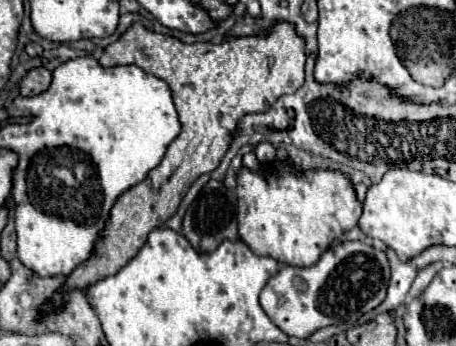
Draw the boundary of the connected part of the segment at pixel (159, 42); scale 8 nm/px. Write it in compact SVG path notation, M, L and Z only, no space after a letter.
M288 21L274 23L274 27L266 35L234 37L234 39L226 39L222 43L206 43L206 41L182 43L180 39L176 39L172 35L162 35L162 33L152 31L152 29L146 29L142 23L132 23L126 29L126 33L120 35L118 41L110 43L104 49L102 57L98 59L102 67L108 67L108 65L138 65L146 73L150 73L150 75L154 75L158 79L164 79L168 83L168 87L172 91L172 99L174 99L176 111L180 115L182 131L168 145L168 151L166 151L162 163L156 169L152 169L142 183L134 185L132 189L128 189L126 193L120 195L120 199L112 207L110 221L106 223L102 239L96 245L96 255L90 257L84 265L74 269L74 273L64 283L64 289L52 297L54 305L60 305L62 293L68 291L70 287L86 289L90 283L98 281L100 277L108 277L108 275L118 273L118 269L122 269L142 249L142 245L146 243L148 233L154 231L156 227L162 227L176 213L182 197L188 193L188 187L200 175L212 173L218 167L220 159L224 157L224 153L226 153L226 149L230 145L232 129L236 127L236 123L238 123L238 119L242 115L266 111L280 95L294 93L296 89L302 87L302 83L304 83L304 63L306 63L304 49L306 49L306 43L296 33L294 25L288 23Z

